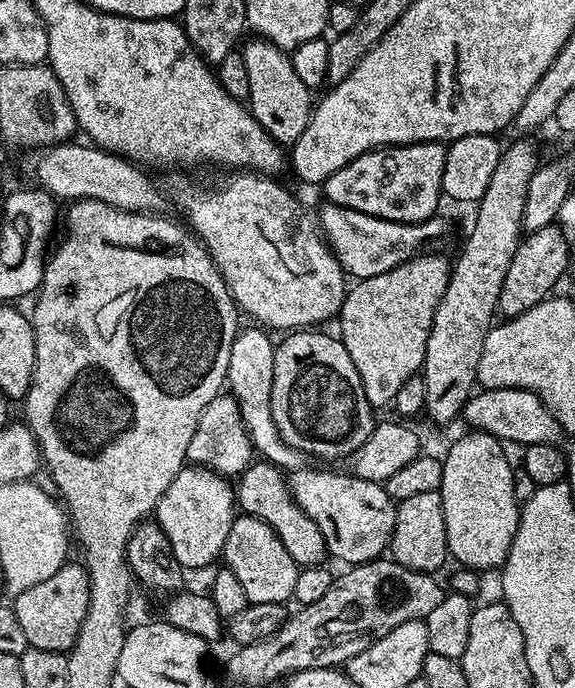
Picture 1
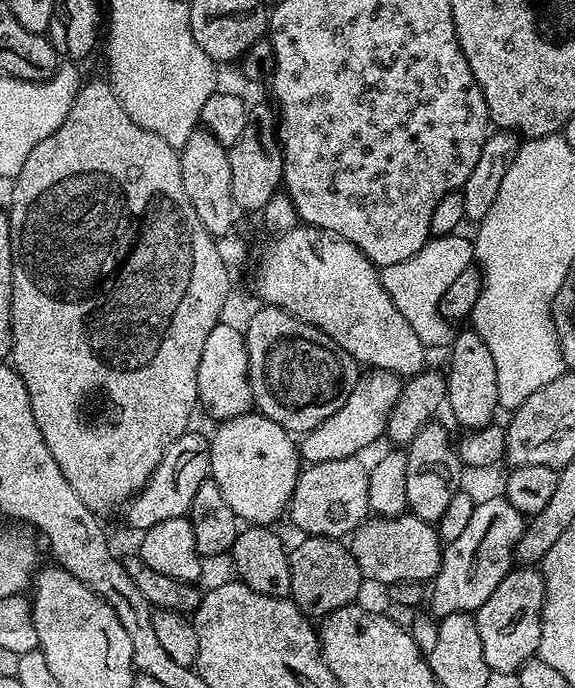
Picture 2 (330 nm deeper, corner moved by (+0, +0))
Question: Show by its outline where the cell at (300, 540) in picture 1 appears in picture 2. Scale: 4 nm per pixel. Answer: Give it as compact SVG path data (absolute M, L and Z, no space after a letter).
M251 410L229 420L221 420L215 425L216 433L210 436L210 479L222 490L222 498L230 510L234 510L237 521L247 522L252 526L272 526L279 516L288 511L288 503L294 494L294 486L302 471L300 450L293 433L287 432L278 422L268 416L261 416L259 411Z

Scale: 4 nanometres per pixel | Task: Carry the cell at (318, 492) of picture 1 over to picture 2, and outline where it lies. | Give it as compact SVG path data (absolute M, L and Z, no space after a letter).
M411 514L365 519L364 523L351 533L350 547L354 562L358 562L358 570L364 575L365 581L373 580L381 586L394 582L432 582L440 569L442 541L437 525Z

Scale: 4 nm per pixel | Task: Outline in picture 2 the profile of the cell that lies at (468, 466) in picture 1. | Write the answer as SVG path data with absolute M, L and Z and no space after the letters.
M465 327L465 332L457 331L452 337L450 353L452 361L446 367L447 399L446 408L452 411L452 416L461 424L461 429L484 428L493 423L495 412L500 408L498 398L498 370L494 370L494 357L486 342L476 332L475 328Z

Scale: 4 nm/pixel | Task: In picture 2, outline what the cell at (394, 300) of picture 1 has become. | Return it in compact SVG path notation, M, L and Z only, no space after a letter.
M373 368L357 375L354 390L350 390L350 398L326 422L314 426L314 430L303 433L299 437L298 447L301 461L308 464L318 462L334 462L338 458L356 458L363 448L368 448L376 439L385 435L387 419L394 408L400 394L402 380L394 372L383 372L381 368Z

